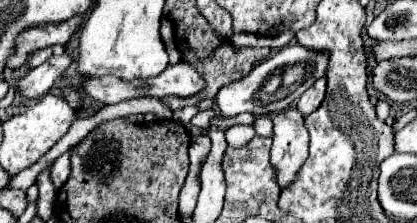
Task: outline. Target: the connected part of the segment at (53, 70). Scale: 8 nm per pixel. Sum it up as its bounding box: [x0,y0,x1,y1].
[17,52,71,98]

